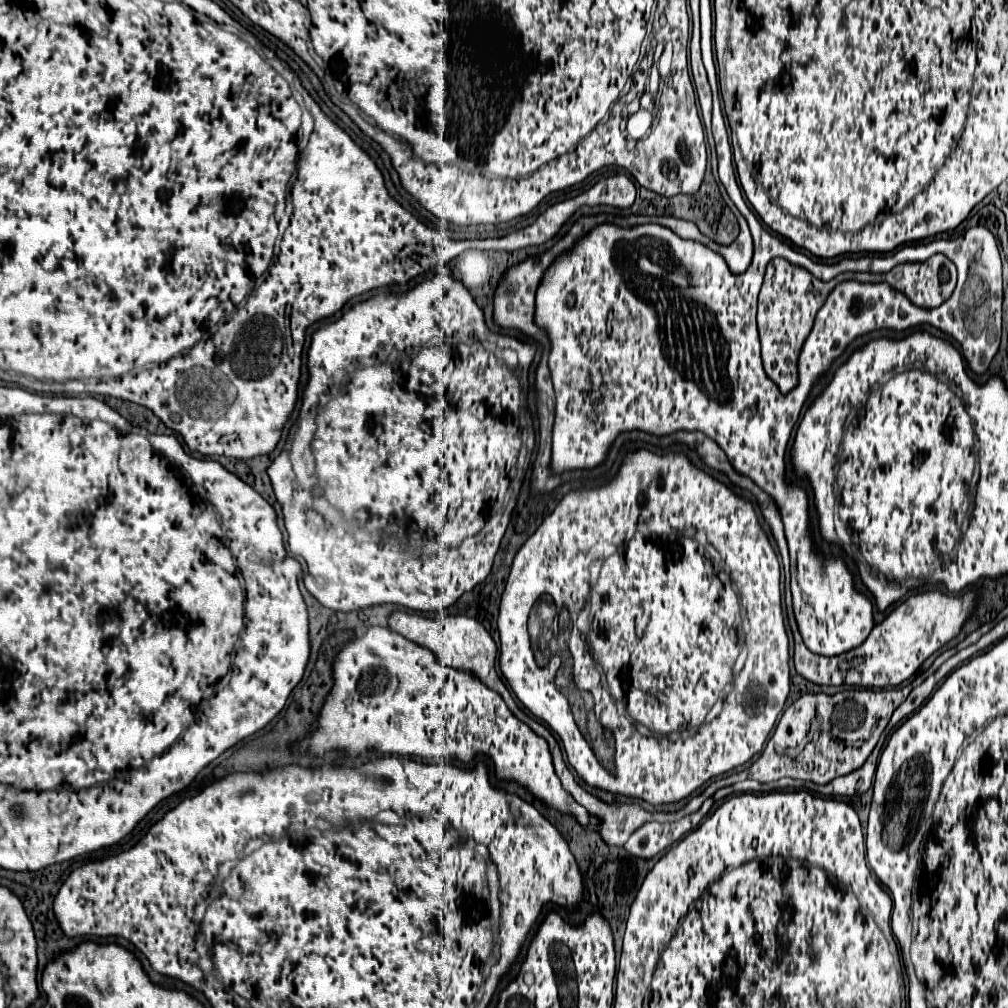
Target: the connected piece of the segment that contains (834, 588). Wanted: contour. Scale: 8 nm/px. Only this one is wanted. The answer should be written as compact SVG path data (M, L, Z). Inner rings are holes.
M714 91L714 111L712 111L712 133L718 153L718 175L722 185L726 187L730 199L738 207L738 211L746 217L753 244L754 259L750 267L734 275L726 261L714 253L712 249L680 239L666 227L660 225L638 225L632 229L620 229L614 225L598 225L592 229L570 253L556 259L542 285L536 293L536 323L544 327L552 341L550 353L551 379L556 389L556 423L552 429L552 469L566 471L568 467L596 467L604 461L610 443L622 431L648 431L656 435L666 435L678 429L694 431L702 429L708 437L712 437L728 455L734 469L742 475L748 475L756 485L760 485L768 495L776 499L778 509L782 511L784 531L790 545L792 559L792 597L794 597L794 615L802 633L806 647L818 655L842 655L866 641L870 631L874 629L874 605L872 601L860 593L854 585L854 575L850 573L846 561L842 557L824 557L816 549L816 541L812 535L812 519L808 513L808 493L804 487L786 483L786 447L792 435L792 429L800 417L800 411L818 383L822 373L830 369L830 365L846 351L846 347L856 339L876 329L892 329L906 331L918 325L934 325L946 335L954 337L962 345L962 357L966 359L972 373L982 375L988 371L994 355L1000 347L1002 333L1002 304L1003 280L1000 253L994 235L978 225L966 231L966 235L958 239L936 239L930 243L906 245L894 255L882 257L854 257L842 259L840 263L818 263L812 261L802 251L792 249L776 235L768 233L756 215L746 205L742 191L736 183L734 167L732 167L732 145L728 139L724 115L720 111L720 99ZM942 253L946 255L957 268L958 283L948 301L944 301L938 309L918 309L910 305L902 293L890 289L890 285L878 283L858 283L846 281L840 283L838 289L830 293L824 307L818 311L814 329L802 347L798 373L800 383L798 389L792 389L788 395L780 395L778 387L766 377L760 359L760 339L758 339L757 306L760 285L764 279L766 265L774 257L786 257L786 261L808 269L820 281L830 281L844 271L870 271L870 273L888 273L894 265L900 263L916 263L926 261L930 255Z

